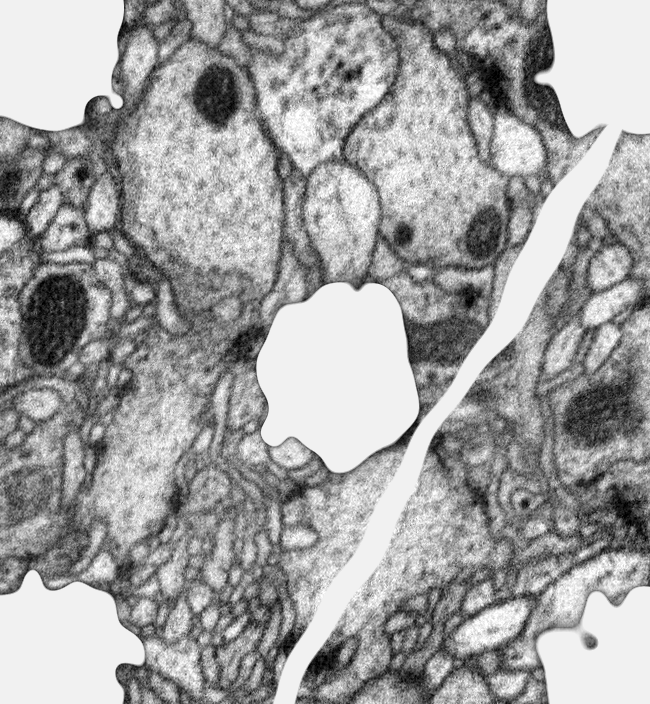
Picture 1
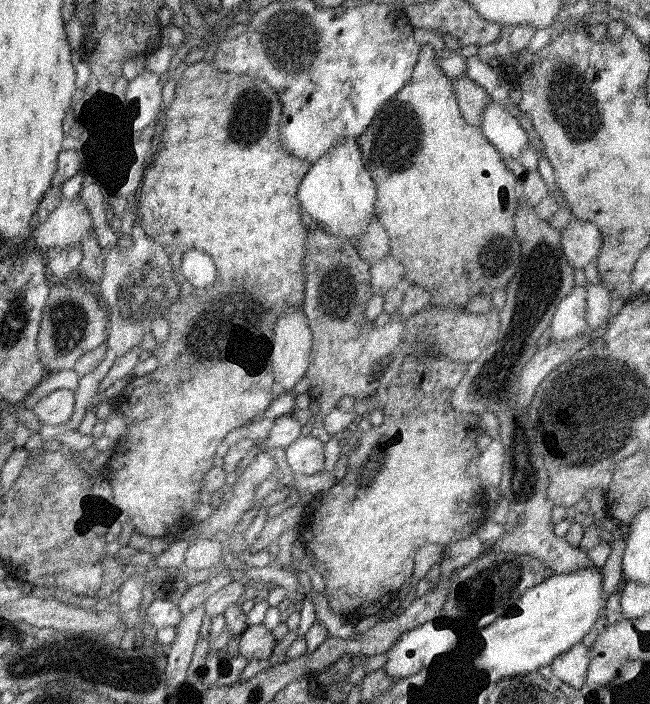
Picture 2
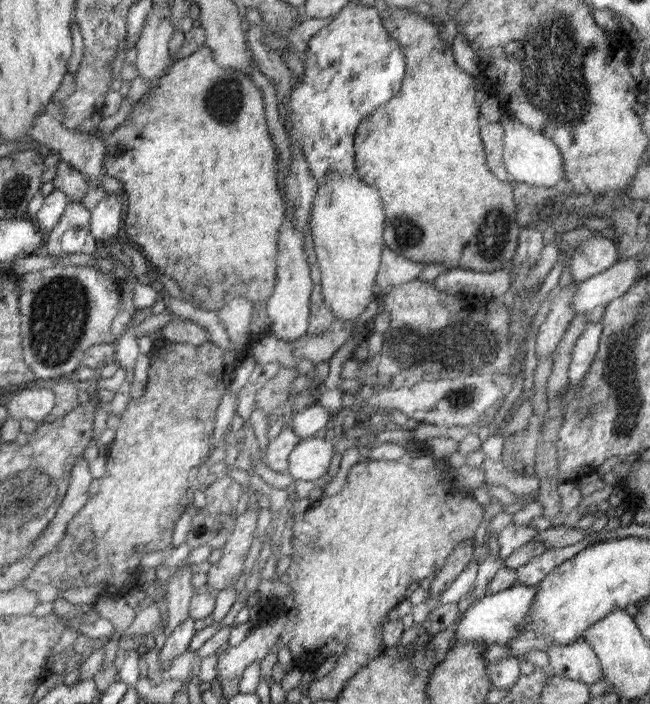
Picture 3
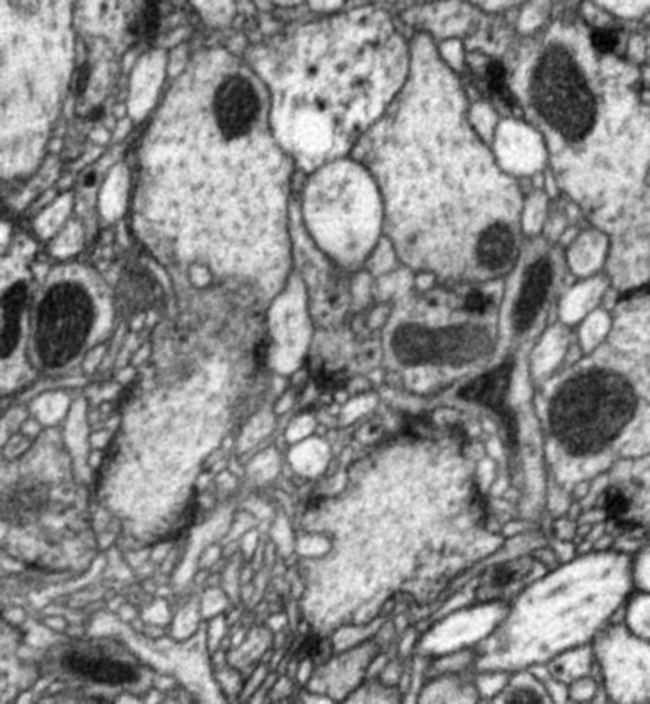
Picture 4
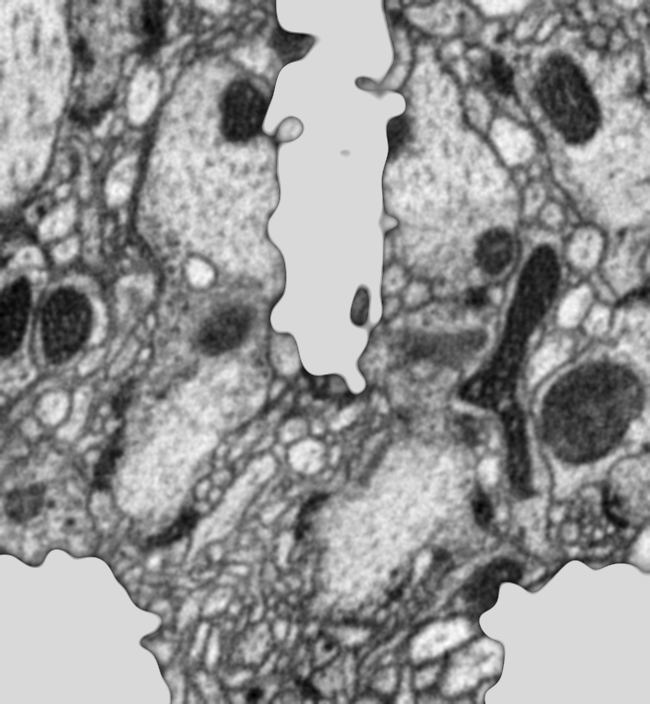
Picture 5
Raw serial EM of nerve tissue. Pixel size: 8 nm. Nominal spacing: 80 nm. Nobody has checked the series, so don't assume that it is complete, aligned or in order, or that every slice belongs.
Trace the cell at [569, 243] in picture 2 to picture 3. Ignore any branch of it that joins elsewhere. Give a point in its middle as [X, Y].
[597, 255]

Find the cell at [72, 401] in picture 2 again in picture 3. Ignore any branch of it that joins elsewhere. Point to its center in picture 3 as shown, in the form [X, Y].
[37, 404]

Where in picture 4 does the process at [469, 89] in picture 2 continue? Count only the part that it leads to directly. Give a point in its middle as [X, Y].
[482, 116]

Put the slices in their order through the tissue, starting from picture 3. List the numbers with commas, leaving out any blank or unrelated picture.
3, 1, 4, 5, 2

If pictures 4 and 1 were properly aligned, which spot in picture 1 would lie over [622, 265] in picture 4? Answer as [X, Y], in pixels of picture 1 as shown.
[641, 276]

